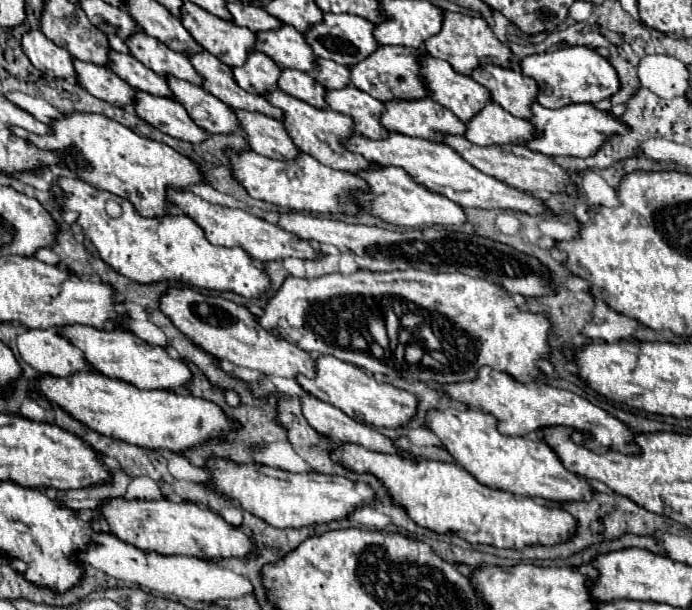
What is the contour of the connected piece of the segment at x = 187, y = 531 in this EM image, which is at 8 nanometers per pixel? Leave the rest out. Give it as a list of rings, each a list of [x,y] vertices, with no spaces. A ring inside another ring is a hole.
[[[121,499],[103,505],[103,519],[109,523],[111,533],[121,541],[135,545],[143,551],[155,551],[161,555],[191,555],[197,559],[229,559],[253,553],[257,549],[255,541],[245,535],[239,527],[229,525],[219,513],[203,509],[195,503],[173,503],[165,501],[139,501]]]

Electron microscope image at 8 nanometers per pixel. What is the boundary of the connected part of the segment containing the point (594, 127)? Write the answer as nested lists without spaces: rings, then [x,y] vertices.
[[[535,103],[531,107],[533,111],[533,119],[531,123],[537,129],[537,141],[531,141],[527,147],[539,153],[545,153],[549,157],[555,155],[573,155],[573,157],[591,157],[595,155],[601,145],[613,137],[613,135],[625,135],[629,131],[629,127],[619,121],[615,115],[611,115],[609,111],[597,109],[591,103],[577,103],[577,105],[567,105],[561,109],[547,109],[539,103]]]

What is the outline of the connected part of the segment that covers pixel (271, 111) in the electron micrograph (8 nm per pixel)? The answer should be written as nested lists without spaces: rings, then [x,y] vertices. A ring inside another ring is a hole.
[[[209,51],[201,53],[201,57],[189,57],[189,59],[197,69],[197,73],[201,73],[201,77],[205,79],[203,89],[215,95],[217,99],[225,101],[227,105],[233,105],[233,109],[257,111],[279,121],[283,119],[283,111],[279,107],[273,107],[265,97],[257,97],[241,89],[233,79],[233,69],[221,63],[217,57],[213,57]]]

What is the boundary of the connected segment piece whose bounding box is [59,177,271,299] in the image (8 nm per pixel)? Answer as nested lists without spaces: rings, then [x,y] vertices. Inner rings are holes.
[[[61,177],[59,185],[71,197],[59,197],[65,211],[77,211],[77,223],[85,231],[85,239],[97,249],[97,255],[119,275],[129,281],[149,285],[159,281],[179,281],[189,287],[207,291],[233,291],[241,297],[255,299],[269,291],[271,281],[261,267],[257,267],[251,255],[243,247],[221,247],[211,245],[203,229],[187,215],[169,215],[161,219],[147,219],[127,199],[117,199],[123,207],[119,219],[111,219],[105,213],[105,203],[113,195],[99,191],[77,177]]]

